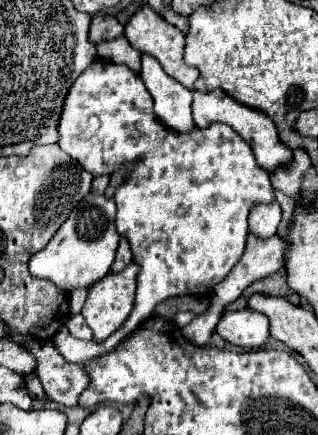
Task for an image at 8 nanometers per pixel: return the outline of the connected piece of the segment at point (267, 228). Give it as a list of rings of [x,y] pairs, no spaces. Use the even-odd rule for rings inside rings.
[[[278,202],[258,204],[250,212],[250,232],[258,238],[270,238],[276,234],[276,228],[282,220],[282,210]]]

